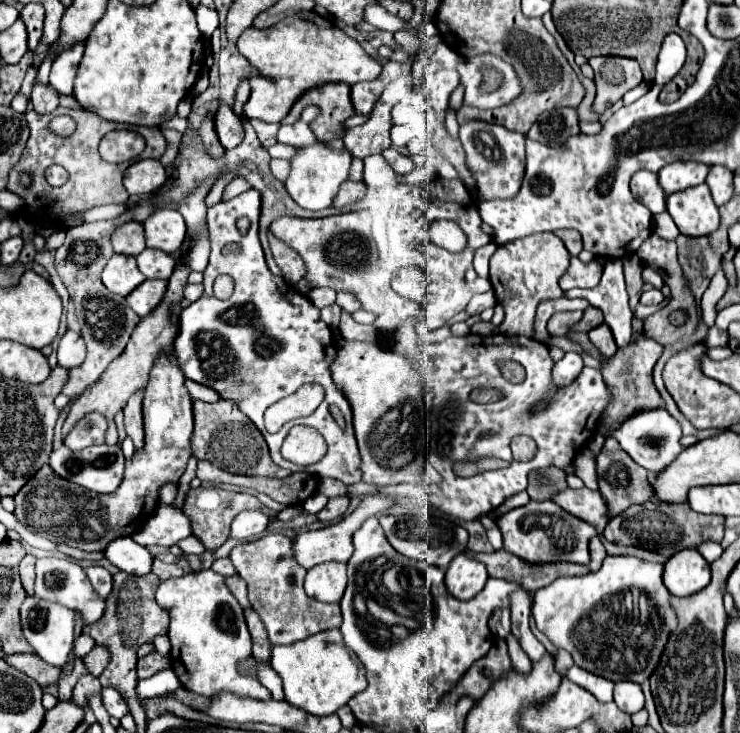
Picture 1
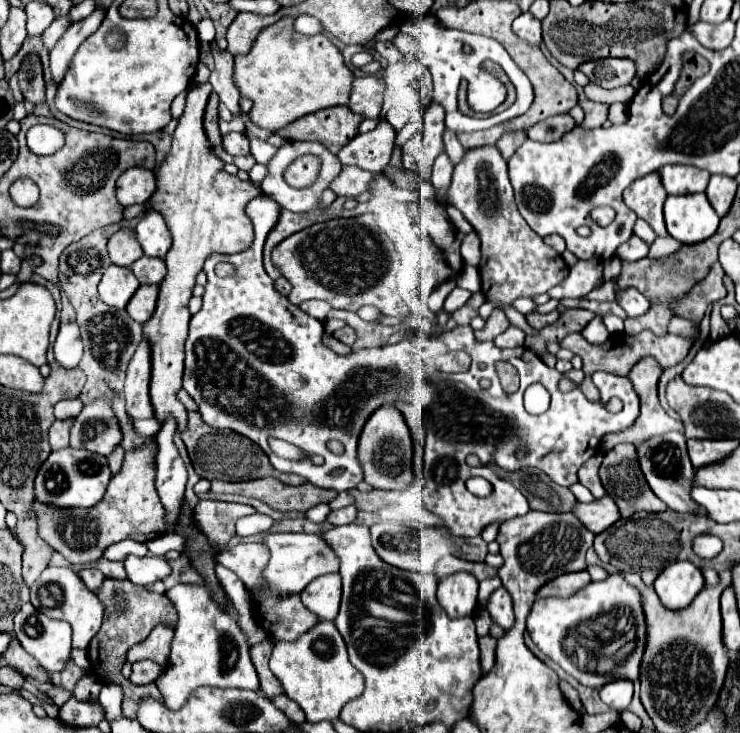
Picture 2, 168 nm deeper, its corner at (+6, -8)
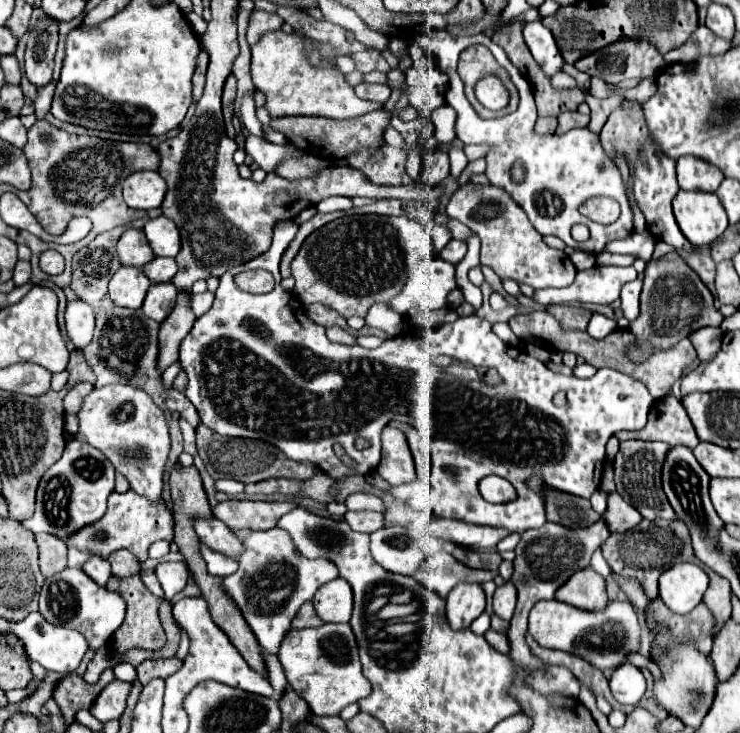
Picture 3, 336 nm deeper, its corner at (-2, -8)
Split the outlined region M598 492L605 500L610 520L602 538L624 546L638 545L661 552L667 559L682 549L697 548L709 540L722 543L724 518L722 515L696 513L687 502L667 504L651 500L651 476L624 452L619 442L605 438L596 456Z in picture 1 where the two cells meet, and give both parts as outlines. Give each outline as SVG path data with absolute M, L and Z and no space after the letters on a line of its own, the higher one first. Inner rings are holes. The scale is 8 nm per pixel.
M605 438L596 456L596 472L598 492L605 500L608 518L613 518L626 511L633 504L646 503L651 500L651 476L644 467L637 464L628 453L624 452L619 442L612 438Z
M653 502L633 504L623 513L610 518L602 538L624 546L638 545L644 549L661 552L667 559L682 549L697 548L709 540L722 543L724 537L724 518L722 515L696 513L687 502L667 504Z

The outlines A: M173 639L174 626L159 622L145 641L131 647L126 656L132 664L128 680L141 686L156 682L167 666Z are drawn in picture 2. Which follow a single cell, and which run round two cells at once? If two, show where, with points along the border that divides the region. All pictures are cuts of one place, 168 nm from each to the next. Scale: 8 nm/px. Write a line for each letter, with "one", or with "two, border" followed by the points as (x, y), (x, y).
A: two, border (131, 663), (136, 660), (149, 659), (163, 666)

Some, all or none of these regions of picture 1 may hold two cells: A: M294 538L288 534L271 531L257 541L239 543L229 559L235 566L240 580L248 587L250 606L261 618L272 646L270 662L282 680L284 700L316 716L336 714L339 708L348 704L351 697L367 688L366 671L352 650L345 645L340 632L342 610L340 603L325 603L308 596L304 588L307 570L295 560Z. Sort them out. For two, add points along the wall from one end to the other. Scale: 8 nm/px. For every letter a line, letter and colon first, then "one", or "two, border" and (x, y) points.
A: two, border (339, 629), (329, 628), (310, 634), (300, 640), (272, 646)

